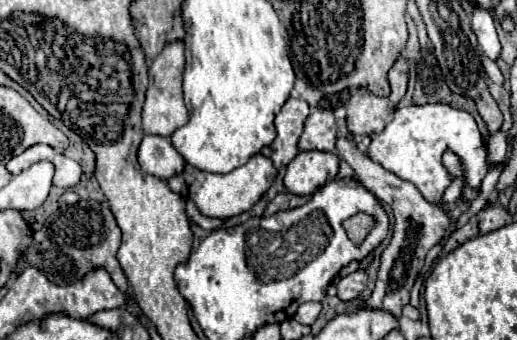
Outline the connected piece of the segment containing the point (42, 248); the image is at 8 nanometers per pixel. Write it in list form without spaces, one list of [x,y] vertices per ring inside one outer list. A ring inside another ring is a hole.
[[[78,201],[76,205],[60,207],[56,213],[52,213],[40,231],[34,233],[32,245],[24,251],[26,261],[40,269],[52,283],[56,285],[72,285],[90,271],[102,267],[110,273],[116,287],[126,295],[126,303],[132,305],[134,301],[128,295],[128,283],[124,277],[124,271],[120,269],[120,263],[116,259],[116,251],[120,247],[120,229],[114,221],[112,211],[106,207],[106,203],[100,201]]]

